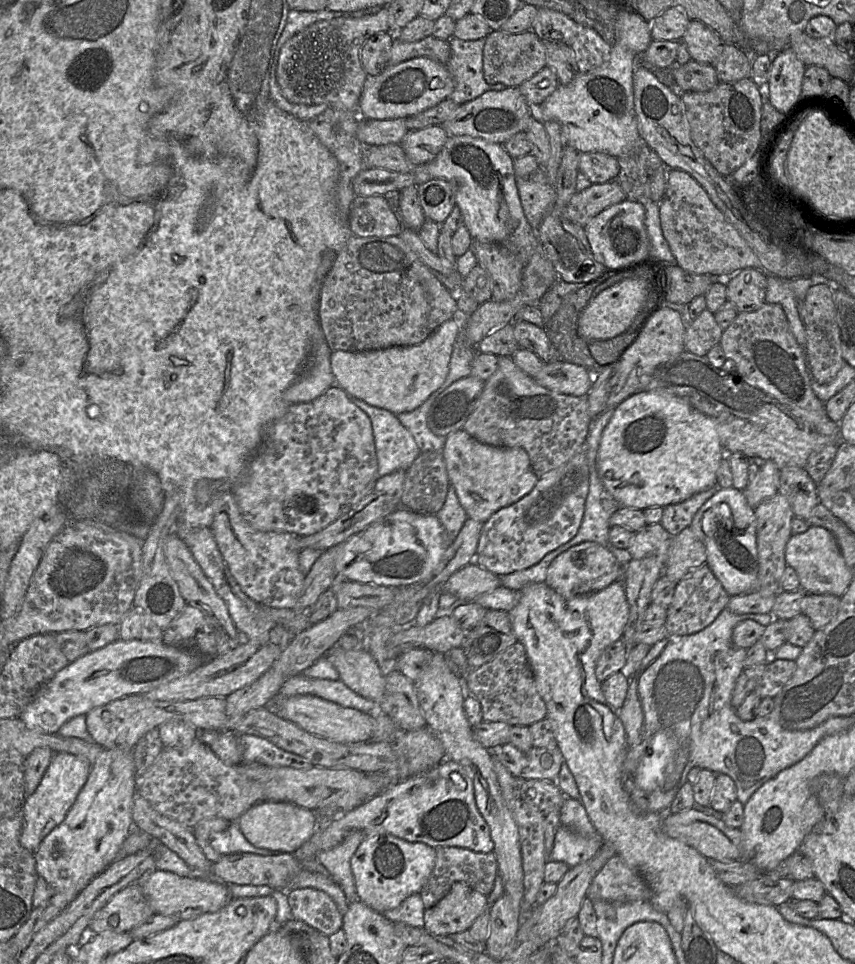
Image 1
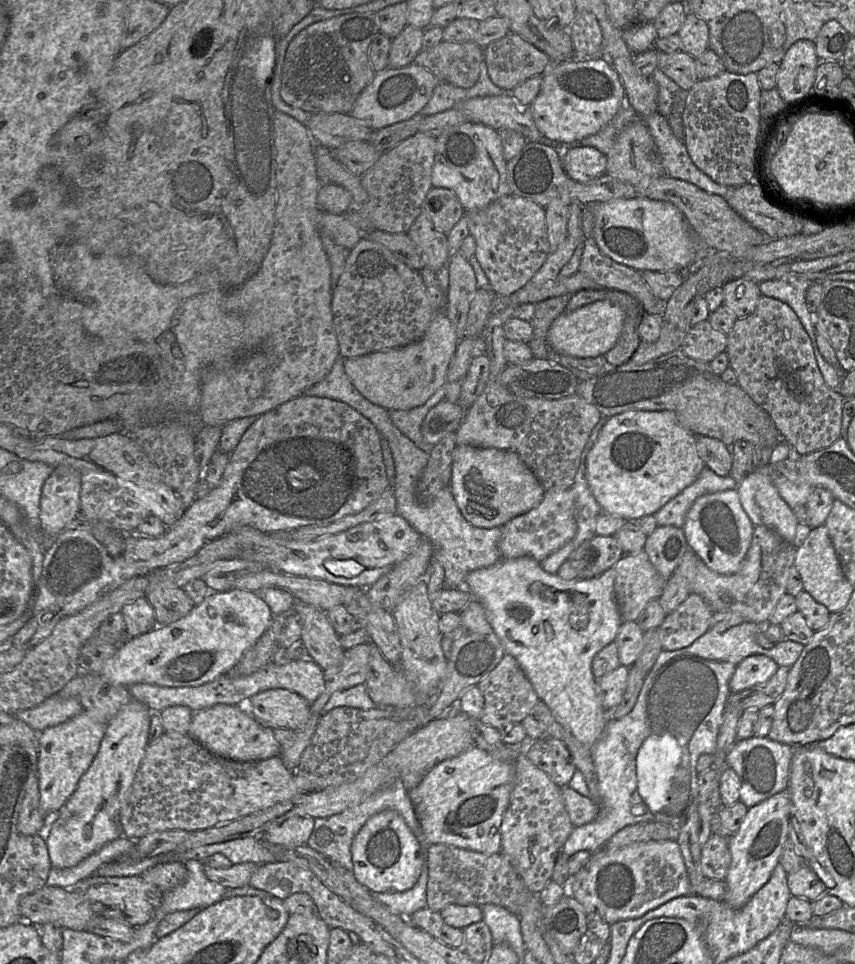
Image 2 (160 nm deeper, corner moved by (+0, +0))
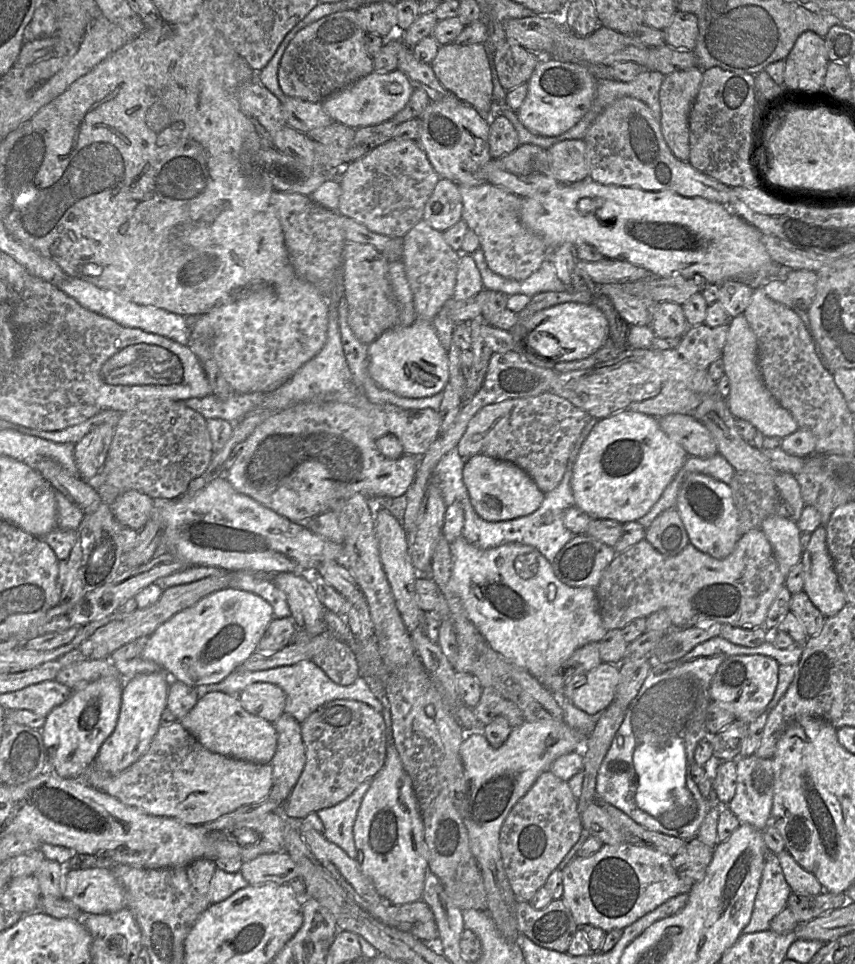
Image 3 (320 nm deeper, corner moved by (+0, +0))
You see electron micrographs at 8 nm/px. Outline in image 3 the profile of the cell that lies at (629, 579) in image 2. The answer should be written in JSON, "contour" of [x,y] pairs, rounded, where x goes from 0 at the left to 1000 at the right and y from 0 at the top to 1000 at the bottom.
{"contour":[[[878,549],[868,555],[858,571],[847,580],[837,580],[820,573],[806,563],[794,575],[779,577],[754,559],[718,578],[706,591],[697,610],[701,635],[706,650],[712,655],[727,652],[745,641],[757,641],[778,632],[785,642],[786,652],[804,652],[814,648],[842,646],[858,650],[882,652],[894,650],[897,635],[919,599],[913,593],[904,568],[890,549]]]}

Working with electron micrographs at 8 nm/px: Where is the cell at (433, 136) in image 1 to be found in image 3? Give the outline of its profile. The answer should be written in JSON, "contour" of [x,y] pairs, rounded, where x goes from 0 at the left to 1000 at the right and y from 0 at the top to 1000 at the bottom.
{"contour":[[[456,145],[422,165],[399,175],[400,183],[385,188],[396,188],[399,203],[395,220],[426,233],[436,242],[471,247],[495,226],[497,212],[515,186],[491,148],[485,145]]]}

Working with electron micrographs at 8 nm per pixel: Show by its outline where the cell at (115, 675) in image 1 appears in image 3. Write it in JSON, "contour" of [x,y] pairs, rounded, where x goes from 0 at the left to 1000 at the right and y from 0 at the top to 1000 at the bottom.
{"contour":[[[280,611],[253,613],[226,629],[204,638],[185,650],[173,662],[164,679],[187,690],[201,704],[207,704],[222,712],[251,710],[260,706],[280,690],[301,676],[304,663],[320,641],[318,629],[304,618]]]}

